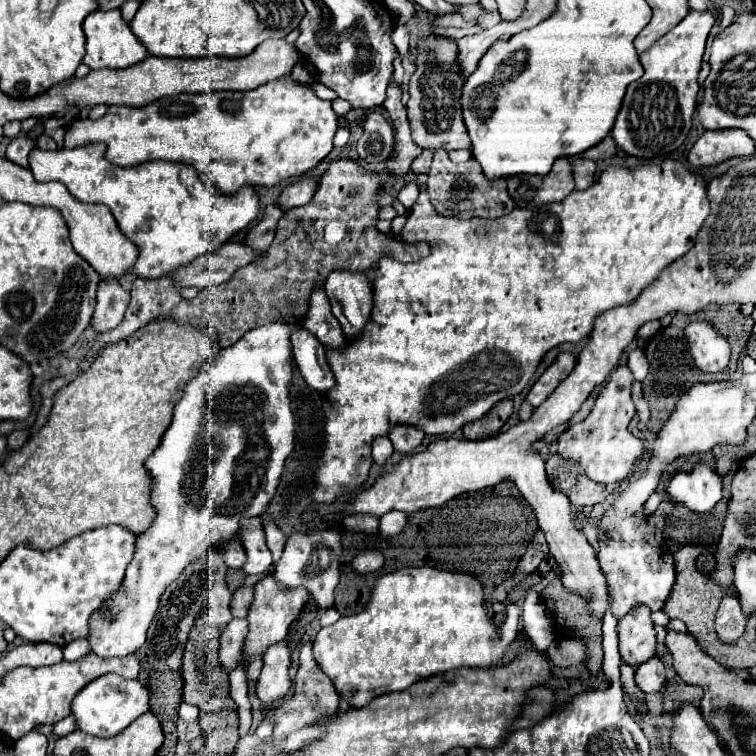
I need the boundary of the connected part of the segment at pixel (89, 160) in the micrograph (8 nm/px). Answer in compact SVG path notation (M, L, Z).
M98 144L82 146L82 148L72 148L72 150L54 150L54 152L44 152L40 148L34 148L30 152L30 170L38 182L62 182L74 198L80 202L94 202L94 204L104 204L110 208L114 214L120 230L140 248L140 258L134 266L134 274L142 278L152 278L158 280L162 276L168 276L176 272L178 268L194 262L202 254L218 250L226 240L230 240L234 234L240 230L248 228L260 210L258 196L252 186L244 186L238 190L238 194L226 196L212 186L204 184L198 178L198 172L186 164L174 164L174 162L146 162L138 164L132 168L120 168L102 158L102 148Z

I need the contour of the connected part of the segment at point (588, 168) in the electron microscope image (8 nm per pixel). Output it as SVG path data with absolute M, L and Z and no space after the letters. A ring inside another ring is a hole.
M586 158L572 160L572 176L578 190L586 190L588 186L592 186L594 172L596 172L596 164L592 160L586 160Z

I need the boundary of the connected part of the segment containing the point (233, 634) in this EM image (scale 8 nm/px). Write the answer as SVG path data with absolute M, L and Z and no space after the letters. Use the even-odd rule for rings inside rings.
M232 618L228 628L222 632L222 636L220 636L220 662L222 662L222 670L226 674L230 674L234 668L238 668L246 634L248 634L246 620L240 620L240 618Z

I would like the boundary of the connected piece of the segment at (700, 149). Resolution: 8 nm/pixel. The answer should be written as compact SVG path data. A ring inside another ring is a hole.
M706 130L692 146L688 160L692 166L714 166L734 156L752 156L754 140L744 130Z

